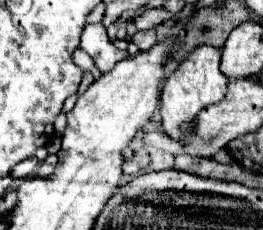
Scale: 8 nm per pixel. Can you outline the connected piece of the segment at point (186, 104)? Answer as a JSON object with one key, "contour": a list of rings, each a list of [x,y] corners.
{"contour":[[[198,46],[194,48],[178,68],[164,80],[160,90],[160,114],[162,114],[162,132],[168,134],[172,140],[182,140],[180,126],[196,118],[200,110],[208,104],[216,104],[226,96],[228,78],[220,72],[220,50],[214,46]]]}

